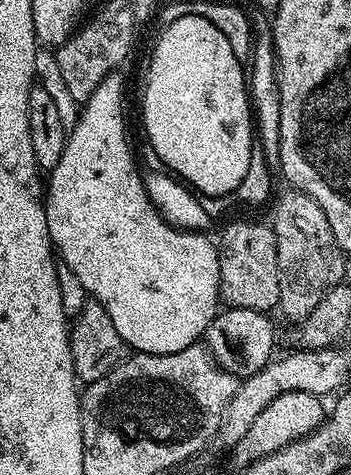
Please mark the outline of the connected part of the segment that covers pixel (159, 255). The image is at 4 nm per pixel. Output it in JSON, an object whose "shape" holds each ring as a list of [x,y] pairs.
{"shape":[[[114,72],[102,80],[99,88],[91,92],[91,96],[81,106],[81,114],[73,130],[68,131],[63,148],[63,156],[59,156],[59,164],[55,164],[53,170],[47,174],[47,193],[45,194],[45,215],[47,216],[47,228],[49,238],[53,241],[56,253],[60,261],[71,272],[75,272],[80,280],[86,295],[92,301],[103,304],[107,308],[107,316],[111,316],[111,324],[115,324],[119,336],[123,336],[126,347],[130,351],[142,354],[170,354],[179,352],[188,346],[198,345],[202,341],[207,327],[213,323],[219,313],[219,299],[221,297],[221,281],[219,280],[219,260],[217,259],[217,246],[209,243],[204,233],[182,232],[178,227],[165,221],[160,210],[149,199],[149,192],[145,189],[145,179],[142,171],[137,170],[137,162],[133,159],[133,150],[129,147],[129,138],[125,135],[125,98],[121,93],[125,90],[125,82],[120,73]]]}

